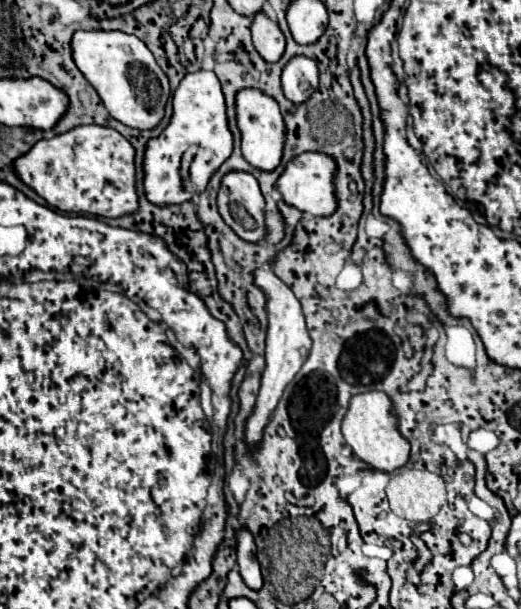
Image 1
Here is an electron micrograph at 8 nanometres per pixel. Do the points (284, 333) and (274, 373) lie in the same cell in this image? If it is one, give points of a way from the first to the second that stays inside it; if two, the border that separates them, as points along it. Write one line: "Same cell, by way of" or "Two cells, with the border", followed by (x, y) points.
Same cell, by way of (277, 353)

